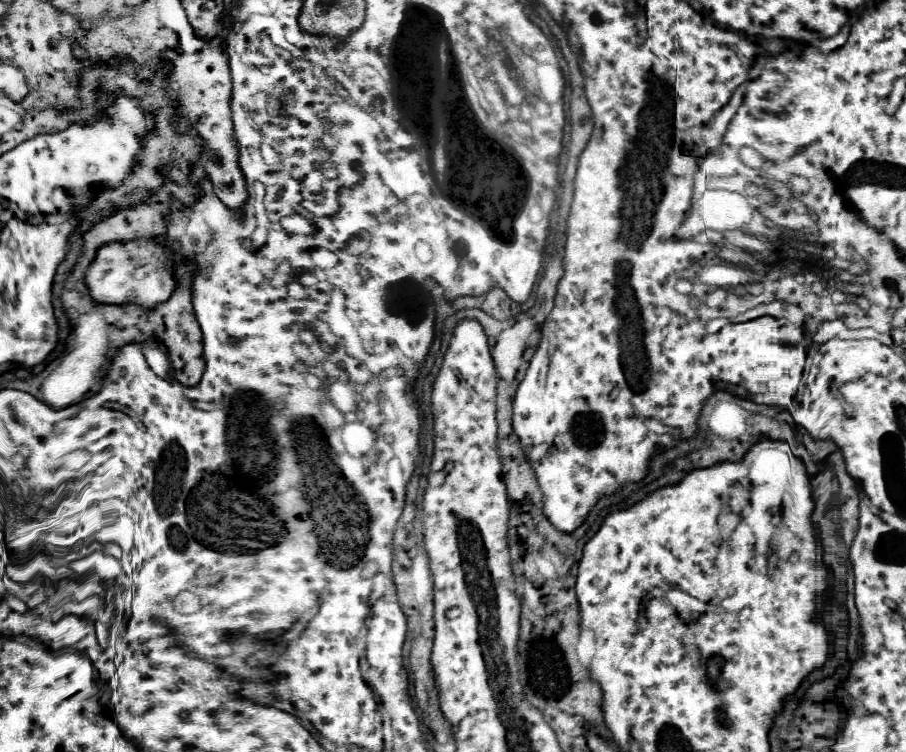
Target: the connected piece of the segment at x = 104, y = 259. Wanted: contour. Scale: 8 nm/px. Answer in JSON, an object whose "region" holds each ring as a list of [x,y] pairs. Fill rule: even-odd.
{"region":[[[107,244],[101,246],[97,252],[97,258],[93,260],[93,264],[89,266],[87,274],[85,274],[85,282],[89,286],[91,298],[95,302],[105,302],[105,304],[127,304],[127,302],[135,302],[135,304],[143,304],[143,308],[153,308],[159,302],[165,302],[169,298],[169,294],[175,288],[175,280],[165,278],[165,272],[149,272],[143,278],[141,276],[141,266],[133,268],[133,256],[125,256],[125,244]],[[105,254],[105,256],[101,256]],[[151,280],[151,282],[145,282]]]}

